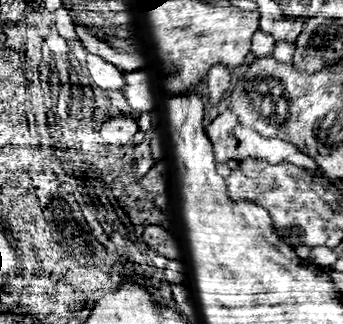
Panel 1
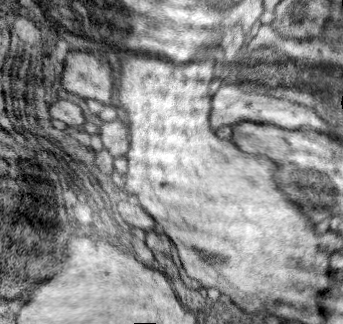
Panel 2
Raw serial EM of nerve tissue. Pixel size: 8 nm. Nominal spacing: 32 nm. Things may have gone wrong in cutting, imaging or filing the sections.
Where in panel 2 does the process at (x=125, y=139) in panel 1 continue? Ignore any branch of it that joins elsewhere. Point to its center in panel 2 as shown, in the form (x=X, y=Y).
(x=68, y=113)

